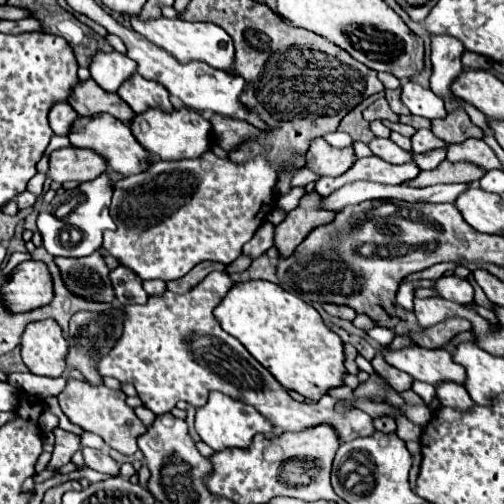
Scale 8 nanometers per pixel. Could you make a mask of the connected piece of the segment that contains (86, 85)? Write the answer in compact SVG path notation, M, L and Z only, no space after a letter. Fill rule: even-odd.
M92 78L86 82L78 82L72 88L68 104L78 112L78 116L94 116L106 112L124 124L134 118L132 108L118 94L102 90Z

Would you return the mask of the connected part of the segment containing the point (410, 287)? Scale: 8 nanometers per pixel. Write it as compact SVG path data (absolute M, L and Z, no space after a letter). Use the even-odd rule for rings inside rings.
M420 280L417 282L407 282L400 285L396 295L396 301L406 310L414 308L414 292L418 288L432 288L434 280Z

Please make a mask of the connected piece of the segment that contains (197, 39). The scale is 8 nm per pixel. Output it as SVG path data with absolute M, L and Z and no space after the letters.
M130 16L132 28L146 36L150 42L156 46L164 48L166 52L174 54L180 62L190 62L190 60L202 60L214 68L222 68L226 72L232 70L232 58L234 58L234 42L230 40L228 32L222 30L220 26L206 24L206 22L184 22L176 18L154 18L154 20L142 20L140 16Z

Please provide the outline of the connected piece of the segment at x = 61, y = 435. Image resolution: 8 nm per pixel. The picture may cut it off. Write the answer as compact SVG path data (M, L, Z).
M60 428L54 430L54 436L56 436L56 444L54 444L54 452L52 452L52 460L48 464L46 470L42 470L40 474L34 476L34 482L40 484L52 476L56 476L56 468L62 466L62 464L68 464L70 462L70 456L80 448L80 438L72 432L64 432Z

